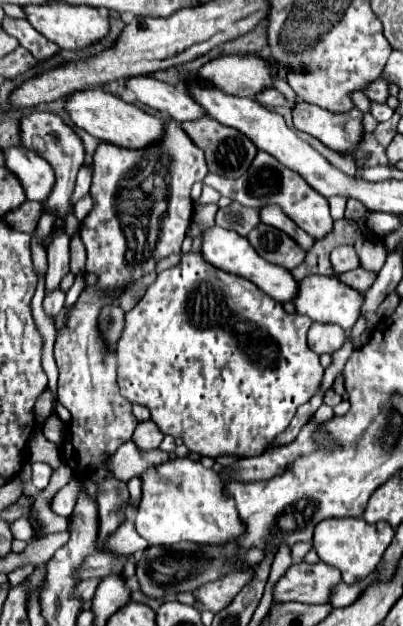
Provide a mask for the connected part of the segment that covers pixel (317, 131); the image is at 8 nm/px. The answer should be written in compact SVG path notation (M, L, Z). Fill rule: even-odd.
M298 103L292 109L294 127L316 137L328 149L354 157L362 135L362 117L360 109L352 109L348 113L332 113L312 103Z

